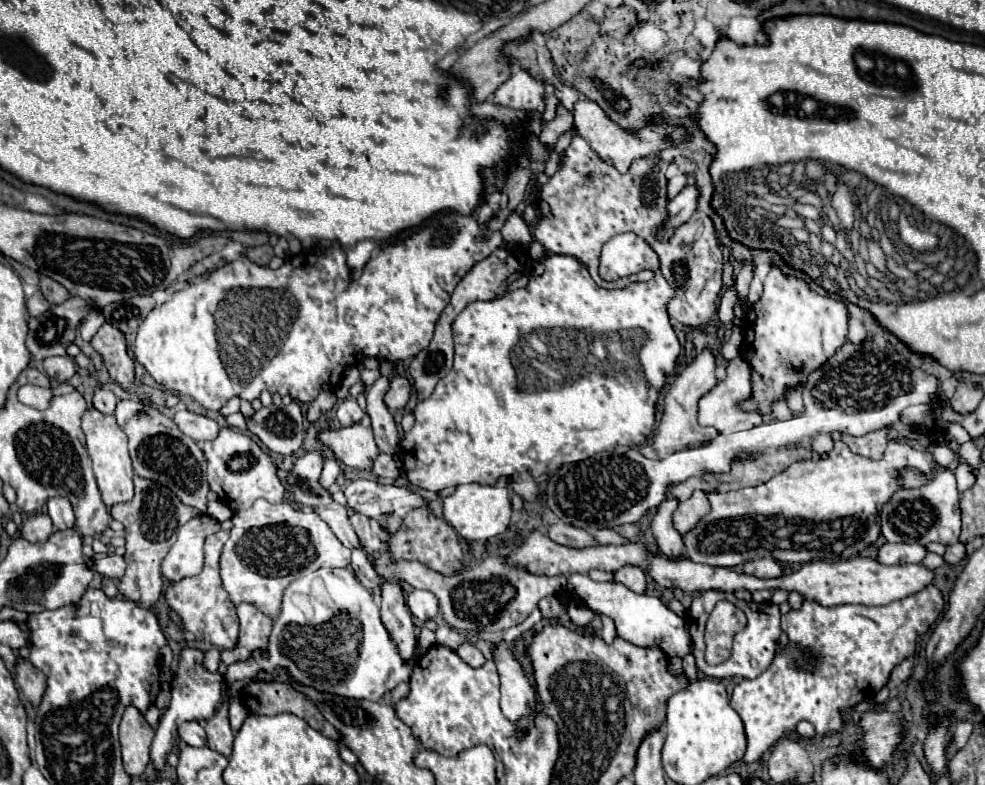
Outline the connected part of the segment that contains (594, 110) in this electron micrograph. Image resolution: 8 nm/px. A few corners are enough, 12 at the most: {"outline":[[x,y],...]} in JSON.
{"outline":[[594,101],[574,105],[574,131],[608,165],[688,139],[684,129],[646,125],[622,131]]}

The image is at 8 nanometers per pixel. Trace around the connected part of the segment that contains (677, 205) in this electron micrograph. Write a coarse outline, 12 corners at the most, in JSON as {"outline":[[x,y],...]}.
{"outline":[[696,187],[670,199],[668,219],[656,231],[670,239],[696,213]]}

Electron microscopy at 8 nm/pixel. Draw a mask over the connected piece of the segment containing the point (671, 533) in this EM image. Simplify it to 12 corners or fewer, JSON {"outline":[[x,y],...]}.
{"outline":[[678,499],[660,503],[654,539],[666,557],[680,557],[682,535],[672,525]]}

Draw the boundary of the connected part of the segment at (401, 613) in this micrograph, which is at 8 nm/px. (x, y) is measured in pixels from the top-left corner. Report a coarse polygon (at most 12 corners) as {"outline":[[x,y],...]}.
{"outline":[[396,581],[382,583],[380,617],[402,659],[416,637],[410,609]]}

